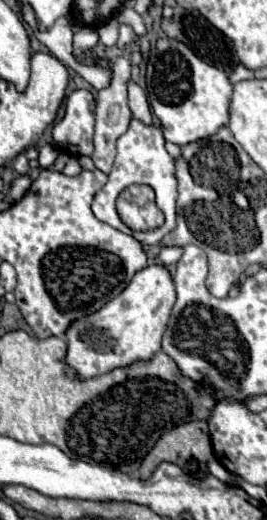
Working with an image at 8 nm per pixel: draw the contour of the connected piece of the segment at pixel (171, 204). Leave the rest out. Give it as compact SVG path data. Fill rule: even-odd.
M131 119L131 125L127 129L127 133L123 133L117 139L117 157L113 163L113 169L109 173L109 181L105 183L105 187L95 195L93 199L93 213L99 221L133 235L137 241L141 243L149 243L149 245L157 245L161 243L163 235L169 233L175 227L175 215L177 215L177 207L175 207L175 199L177 199L177 179L175 179L175 161L173 157L165 151L165 139L163 139L163 131L155 125L143 125L137 119ZM131 185L149 185L155 191L157 197L157 207L165 213L165 223L161 227L155 227L147 233L135 233L135 229L127 227L119 213L117 213L117 197Z

